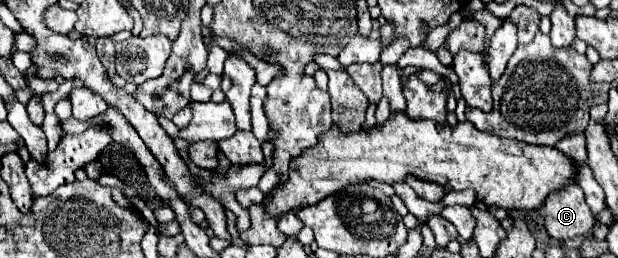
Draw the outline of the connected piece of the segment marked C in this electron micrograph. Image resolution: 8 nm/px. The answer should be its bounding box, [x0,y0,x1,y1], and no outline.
[542,185,596,241]

